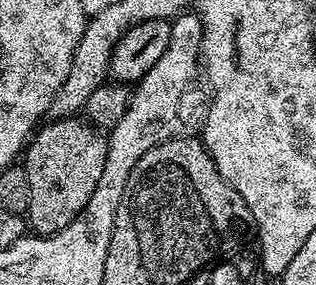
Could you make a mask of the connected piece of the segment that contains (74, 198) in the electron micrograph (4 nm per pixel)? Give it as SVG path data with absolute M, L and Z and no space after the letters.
M83 117L54 119L32 134L21 165L29 173L29 209L25 219L36 236L55 235L89 205L97 180L105 173L108 136Z

